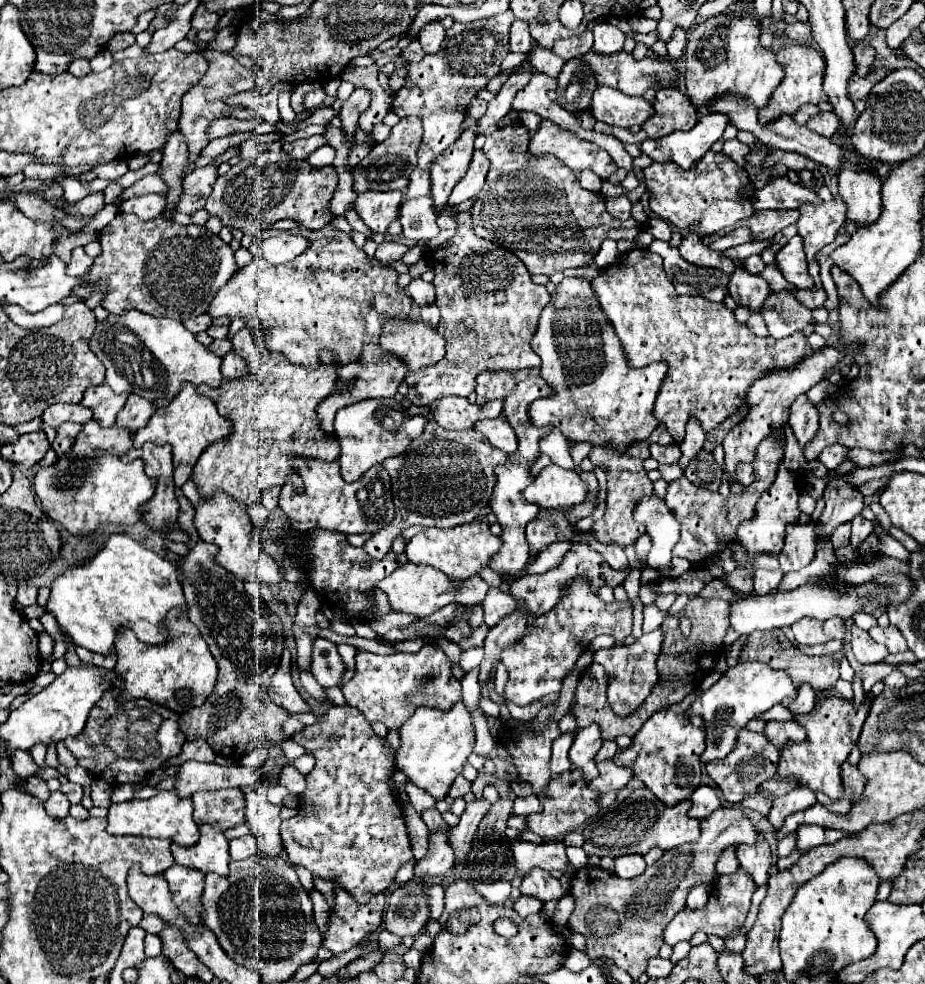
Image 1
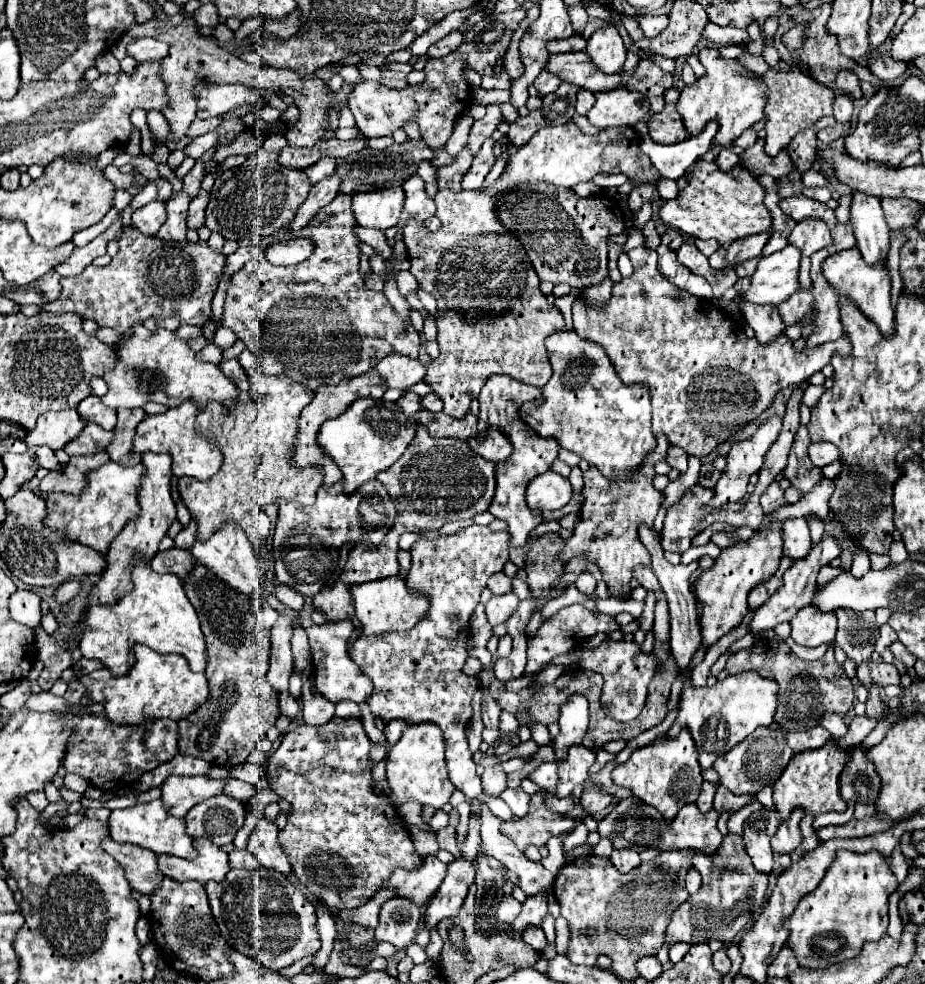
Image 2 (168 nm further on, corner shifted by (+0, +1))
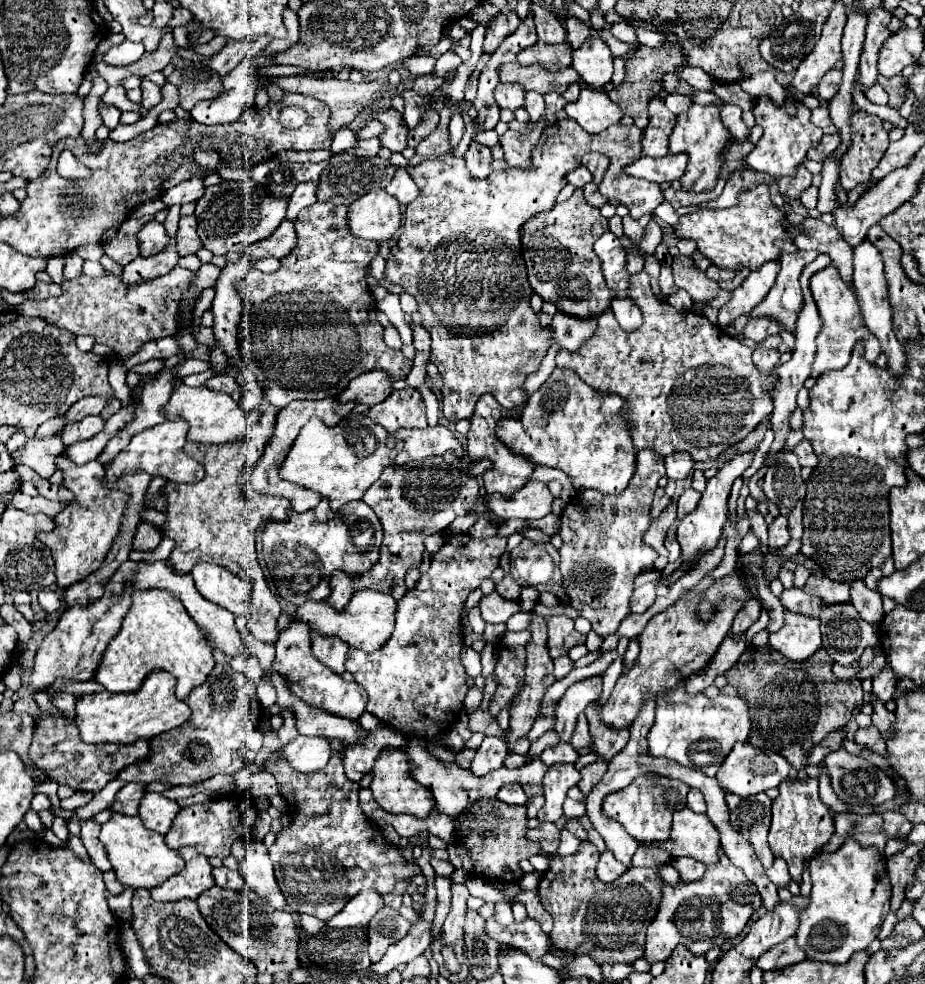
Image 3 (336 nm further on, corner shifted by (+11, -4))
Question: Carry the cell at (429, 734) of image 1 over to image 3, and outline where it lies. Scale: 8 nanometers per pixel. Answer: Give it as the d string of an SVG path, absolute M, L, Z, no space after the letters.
M392 747L392 751L384 751L384 755L380 755L376 759L376 765L372 769L374 773L374 779L372 779L372 785L370 785L370 791L376 799L376 803L386 811L386 813L408 813L408 815L414 815L414 817L420 817L424 819L430 809L434 807L434 799L432 799L432 793L426 789L426 787L420 787L420 783L416 783L412 777L410 777L410 767L408 767L408 759L404 759L404 753L402 749L396 749Z

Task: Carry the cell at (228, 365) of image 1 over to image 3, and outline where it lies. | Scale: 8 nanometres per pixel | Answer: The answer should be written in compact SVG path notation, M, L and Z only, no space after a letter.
M214 375L204 385L212 391L222 391L222 393L230 395L234 401L242 401L242 389L236 383L236 379L230 375Z

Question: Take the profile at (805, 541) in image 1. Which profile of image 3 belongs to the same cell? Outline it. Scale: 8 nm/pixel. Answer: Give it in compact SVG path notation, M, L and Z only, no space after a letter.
M778 515L770 525L768 525L768 533L770 533L770 547L784 547L790 541L790 533L788 533L788 519L784 519L782 515Z

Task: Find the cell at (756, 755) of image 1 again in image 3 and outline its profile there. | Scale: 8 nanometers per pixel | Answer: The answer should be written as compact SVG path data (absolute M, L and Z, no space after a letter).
M736 743L732 755L728 755L724 767L720 767L720 775L716 775L716 779L724 791L736 793L740 797L750 797L770 787L778 787L784 779L788 779L788 775L790 775L790 763L782 755L758 749L750 743Z

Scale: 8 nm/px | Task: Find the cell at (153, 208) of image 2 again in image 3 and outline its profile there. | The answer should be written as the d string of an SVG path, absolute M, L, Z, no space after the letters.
M150 221L138 231L138 243L140 243L142 257L150 257L150 255L164 251L168 241L170 241L170 237L168 237L164 225L158 221Z

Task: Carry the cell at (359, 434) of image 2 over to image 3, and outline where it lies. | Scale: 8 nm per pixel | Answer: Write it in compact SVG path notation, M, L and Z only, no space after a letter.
M312 419L308 425L304 425L280 467L280 477L284 481L320 493L330 501L332 511L338 511L344 503L362 499L364 491L382 475L384 467L390 465L386 439L340 439L342 433L342 425L324 427L324 423Z

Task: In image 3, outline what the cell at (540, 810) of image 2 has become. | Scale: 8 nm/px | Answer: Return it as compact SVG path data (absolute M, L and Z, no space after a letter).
M478 797L472 807L462 811L454 821L456 843L460 843L472 859L472 873L488 881L518 881L522 877L520 861L540 853L538 843L526 839L526 807L510 807L496 797Z

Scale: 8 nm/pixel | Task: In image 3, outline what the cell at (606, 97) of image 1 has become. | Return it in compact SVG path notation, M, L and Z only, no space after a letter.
M582 87L578 99L574 103L566 103L564 111L588 133L602 133L606 127L622 119L620 107L616 107L604 91L592 87Z

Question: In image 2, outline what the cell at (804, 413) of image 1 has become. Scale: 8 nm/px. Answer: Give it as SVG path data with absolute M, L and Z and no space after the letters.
M799 426L795 434L795 442L789 452L789 462L783 470L785 478L789 478L791 484L803 492L809 492L823 478L821 468L813 466L809 460L809 454L807 454L809 444L811 444L811 438L809 438L807 426Z

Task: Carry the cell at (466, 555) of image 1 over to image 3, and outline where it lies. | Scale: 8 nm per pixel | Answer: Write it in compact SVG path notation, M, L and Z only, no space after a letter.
M450 537L448 543L432 555L430 569L422 575L416 589L408 591L404 599L398 601L396 629L388 643L374 653L348 651L346 671L354 675L356 683L362 685L370 697L366 711L410 737L440 737L452 727L450 723L456 721L468 693L464 683L466 671L460 663L464 641L460 607L468 593L478 589L480 583L492 575L504 551L504 537Z

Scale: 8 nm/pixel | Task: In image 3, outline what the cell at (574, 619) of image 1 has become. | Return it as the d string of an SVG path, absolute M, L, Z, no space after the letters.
M564 615L548 617L546 625L548 625L548 651L552 659L568 655L568 651L580 643L580 633L576 633L574 621L570 617Z

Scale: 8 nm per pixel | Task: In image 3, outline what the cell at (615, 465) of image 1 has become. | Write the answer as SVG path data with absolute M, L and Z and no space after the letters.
M642 449L636 453L636 471L630 485L620 495L600 495L596 491L584 491L584 495L576 495L572 505L566 507L566 519L562 513L558 535L562 537L560 557L562 557L562 585L566 589L568 605L574 607L582 617L592 623L592 629L600 635L612 635L618 631L620 623L630 615L630 597L634 591L634 579L644 571L644 567L652 565L658 553L644 545L642 537L650 527L650 505L654 491L658 487L658 479L664 477L664 457L658 457L652 449Z

